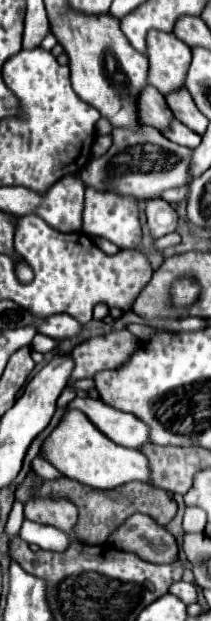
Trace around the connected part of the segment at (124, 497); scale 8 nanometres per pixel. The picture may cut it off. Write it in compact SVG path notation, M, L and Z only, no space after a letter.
M28 474L28 478L18 486L16 498L22 500L22 502L32 498L34 494L70 498L80 510L80 520L78 520L78 526L76 526L76 534L82 542L88 542L88 544L106 544L110 534L114 530L118 530L126 522L126 518L132 516L132 514L146 514L146 516L154 518L158 524L166 526L178 512L178 504L172 498L170 492L160 490L156 486L146 486L142 482L130 482L126 486L118 486L114 490L96 490L96 488L88 488L88 486L84 486L76 480L70 480L70 478L58 478L58 480L52 480L52 482L44 480L40 490L34 492L30 488L30 480L32 480L32 474Z

